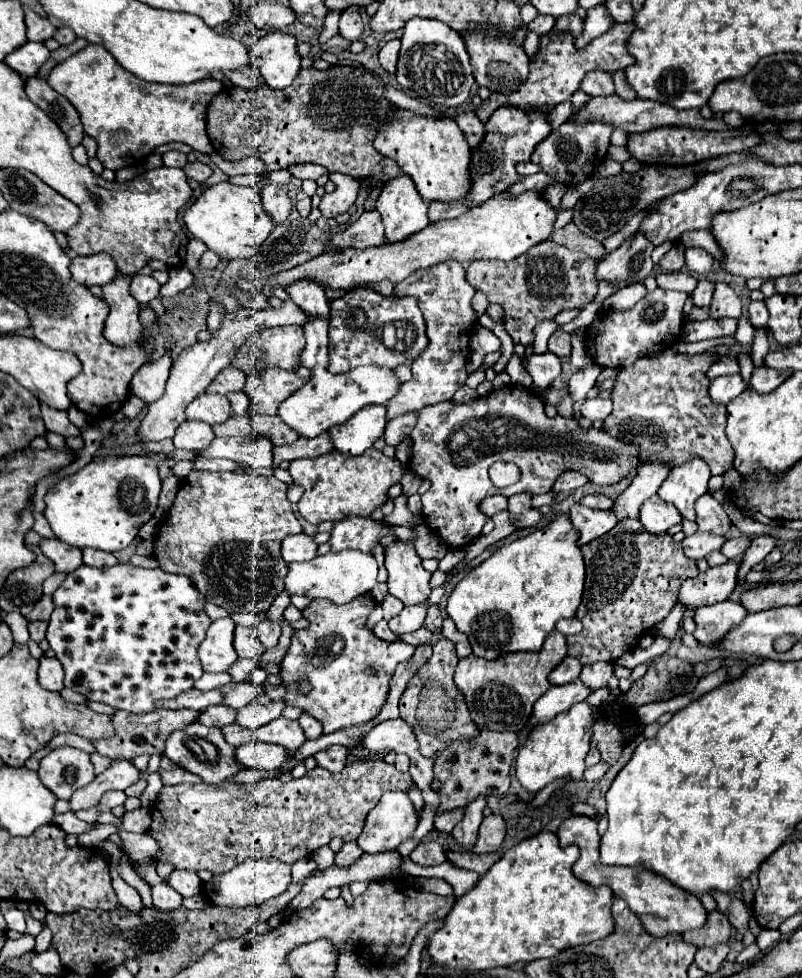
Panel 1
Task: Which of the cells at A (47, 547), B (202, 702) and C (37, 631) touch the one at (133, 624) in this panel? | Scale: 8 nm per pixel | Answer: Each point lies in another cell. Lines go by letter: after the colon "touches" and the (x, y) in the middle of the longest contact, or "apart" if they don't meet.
A: touches (75, 568)
B: touches (170, 697)
C: touches (46, 629)

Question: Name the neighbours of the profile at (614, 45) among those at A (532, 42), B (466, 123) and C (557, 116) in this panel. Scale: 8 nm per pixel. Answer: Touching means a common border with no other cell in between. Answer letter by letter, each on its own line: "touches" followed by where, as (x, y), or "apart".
A: touches (538, 47)
B: touches (477, 116)
C: touches (556, 105)

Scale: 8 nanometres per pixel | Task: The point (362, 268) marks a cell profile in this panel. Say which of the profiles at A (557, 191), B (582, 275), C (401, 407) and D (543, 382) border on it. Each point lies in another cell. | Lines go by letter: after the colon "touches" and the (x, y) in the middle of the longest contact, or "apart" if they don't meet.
A: touches (549, 200)
B: touches (511, 258)
C: touches (429, 266)
D: apart

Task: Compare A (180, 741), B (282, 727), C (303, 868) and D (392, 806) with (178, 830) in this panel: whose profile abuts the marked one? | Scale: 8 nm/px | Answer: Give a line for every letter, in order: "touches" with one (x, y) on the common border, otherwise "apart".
A: touches (214, 783)
B: apart
C: touches (300, 858)
D: touches (376, 805)

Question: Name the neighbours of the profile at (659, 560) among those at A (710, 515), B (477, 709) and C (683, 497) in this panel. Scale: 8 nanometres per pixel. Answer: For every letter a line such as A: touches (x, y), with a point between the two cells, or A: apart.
A: apart
B: touches (566, 645)
C: apart

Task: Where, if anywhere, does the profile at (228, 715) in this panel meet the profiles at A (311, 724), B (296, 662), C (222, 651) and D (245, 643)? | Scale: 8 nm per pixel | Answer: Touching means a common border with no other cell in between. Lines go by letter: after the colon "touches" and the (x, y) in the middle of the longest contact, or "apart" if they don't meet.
A: apart
B: apart
C: apart
D: apart

